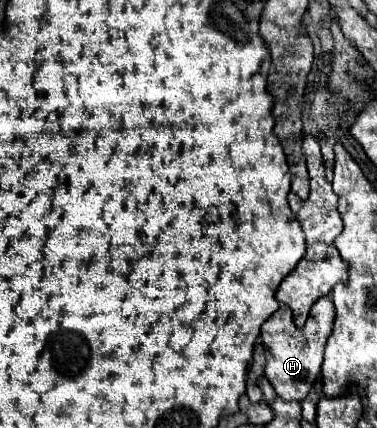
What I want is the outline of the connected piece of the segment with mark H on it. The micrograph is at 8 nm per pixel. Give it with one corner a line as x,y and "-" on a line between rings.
322,297
312,305
310,317
302,329
294,325
292,311
286,305
280,305
280,309
262,325
262,343
266,349
266,369
264,375
272,383
274,391
284,401
302,401
312,383
316,381
320,367
322,367
322,353
328,335
332,333
334,325
334,305
328,297

